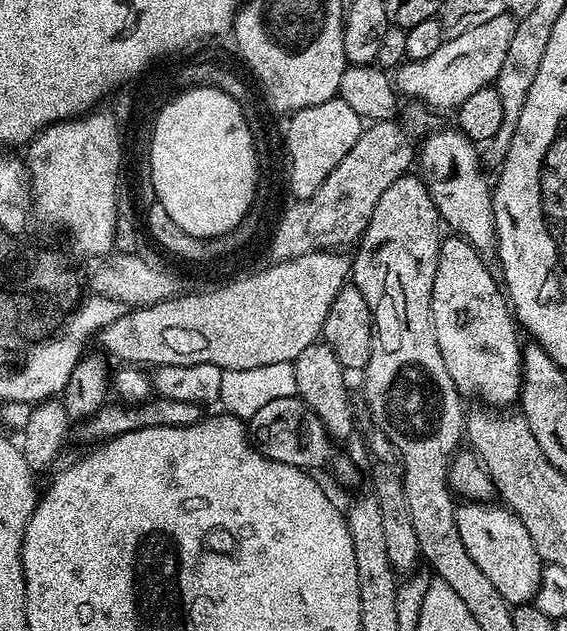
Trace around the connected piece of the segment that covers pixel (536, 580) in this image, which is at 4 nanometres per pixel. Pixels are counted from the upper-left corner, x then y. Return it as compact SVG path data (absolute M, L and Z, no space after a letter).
M464 502L457 507L456 521L458 522L458 534L462 534L462 542L466 545L466 550L470 558L474 558L474 563L478 565L478 570L490 578L490 582L502 594L502 598L510 606L526 604L536 599L536 592L540 586L540 574L542 561L535 549L534 542L531 541L530 534L527 533L526 526L520 521L515 513L507 507L491 508L493 505L488 502Z

